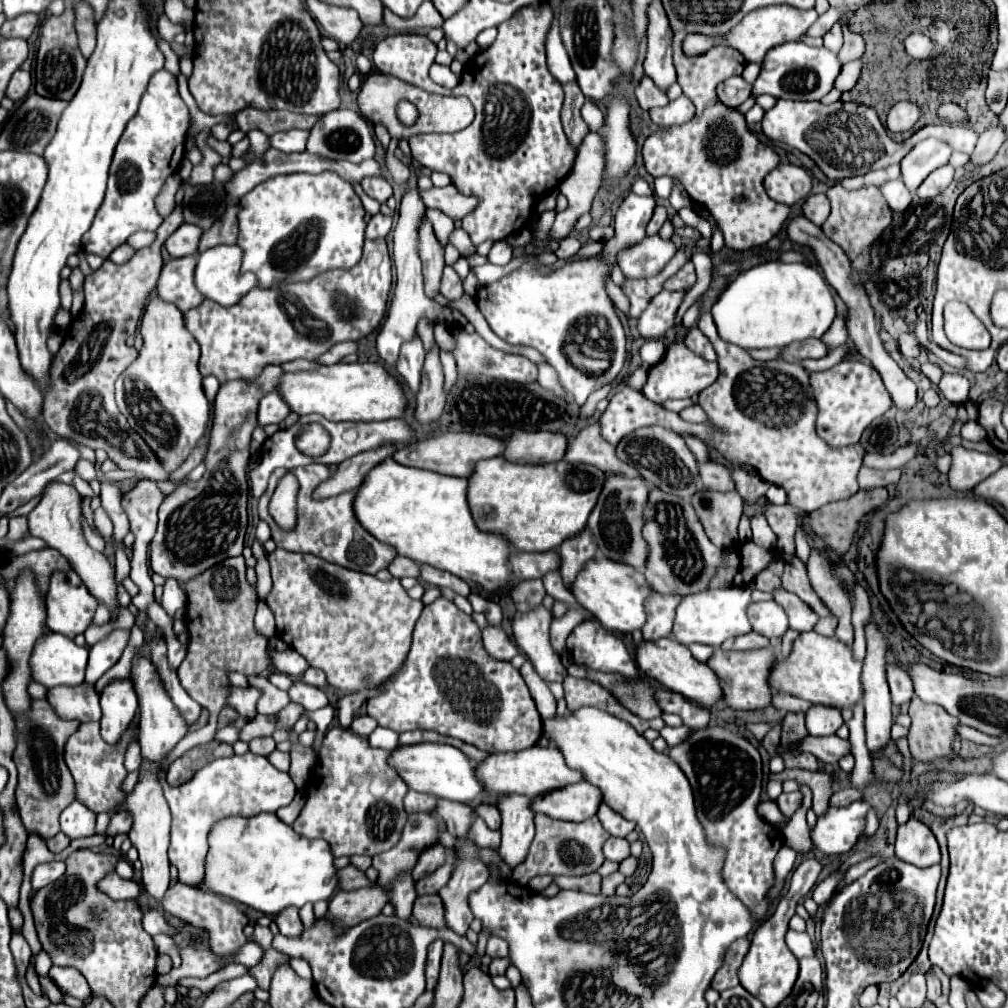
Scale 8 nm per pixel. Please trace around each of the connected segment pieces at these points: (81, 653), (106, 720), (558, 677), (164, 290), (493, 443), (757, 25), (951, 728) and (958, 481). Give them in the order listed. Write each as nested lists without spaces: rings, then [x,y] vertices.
[[[49,631],[39,641],[31,657],[33,681],[45,687],[57,685],[79,685],[85,681],[87,647],[75,645],[73,639]]]
[[[115,679],[109,685],[105,685],[105,689],[101,691],[101,735],[107,743],[117,743],[123,735],[123,731],[129,727],[129,721],[135,717],[137,713],[137,695],[133,689],[133,683],[129,679]]]
[[[541,605],[531,613],[517,613],[513,619],[513,635],[519,649],[529,657],[535,671],[545,683],[561,683],[567,669],[551,645],[549,625],[553,615]]]
[[[193,255],[183,259],[173,259],[163,265],[155,293],[169,303],[175,303],[181,313],[197,307],[205,297],[197,291],[193,283],[193,269],[197,259]]]
[[[443,433],[435,435],[431,439],[423,439],[419,443],[411,443],[405,449],[399,449],[393,459],[407,467],[427,469],[441,475],[453,475],[453,477],[471,477],[471,471],[477,461],[499,457],[505,451],[505,441],[499,441],[495,437],[475,435],[475,433]]]
[[[769,5],[769,7],[761,7],[751,11],[737,27],[733,27],[727,35],[725,35],[725,45],[731,45],[733,49],[737,49],[749,63],[761,63],[765,53],[781,43],[787,41],[795,41],[799,39],[817,19],[817,11],[809,9],[809,11],[801,11],[789,5]]]
[[[913,697],[909,703],[909,715],[911,715],[911,727],[909,727],[909,751],[917,761],[933,761],[937,757],[949,757],[951,755],[951,739],[955,737],[955,725],[959,719],[951,717],[943,707],[939,705],[927,705],[919,701],[919,697]]]
[[[961,445],[951,451],[951,457],[953,465],[949,471],[949,485],[955,491],[973,491],[975,485],[1003,467],[1001,459],[997,459],[995,455],[969,451]]]

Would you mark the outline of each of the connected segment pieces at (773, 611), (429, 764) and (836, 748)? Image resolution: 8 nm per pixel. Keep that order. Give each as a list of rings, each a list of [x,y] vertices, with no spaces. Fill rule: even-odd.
[[[775,601],[765,603],[751,603],[749,605],[749,621],[753,625],[753,631],[759,635],[765,635],[767,639],[783,637],[789,631],[789,619],[781,605]]]
[[[417,743],[399,747],[391,755],[391,765],[395,765],[403,781],[407,781],[409,789],[461,803],[477,803],[479,799],[485,797],[485,787],[479,783],[475,763],[467,755],[463,755],[457,747],[441,743]]]
[[[837,735],[829,737],[805,737],[801,743],[795,745],[797,751],[813,753],[823,763],[837,763],[841,757],[851,753],[849,739],[839,739]]]

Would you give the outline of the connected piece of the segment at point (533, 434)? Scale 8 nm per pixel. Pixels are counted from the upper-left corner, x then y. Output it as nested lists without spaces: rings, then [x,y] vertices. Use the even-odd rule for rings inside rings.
[[[519,431],[507,441],[507,457],[513,463],[551,463],[561,461],[567,453],[569,441],[561,433],[547,431]]]

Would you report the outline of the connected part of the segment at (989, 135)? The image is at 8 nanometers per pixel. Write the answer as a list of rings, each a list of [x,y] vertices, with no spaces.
[[[999,125],[989,127],[985,133],[981,133],[979,143],[971,155],[971,161],[977,165],[987,163],[999,151],[999,147],[1005,143],[1005,139],[1007,139],[1007,133],[1003,133],[1003,129],[999,129]]]

